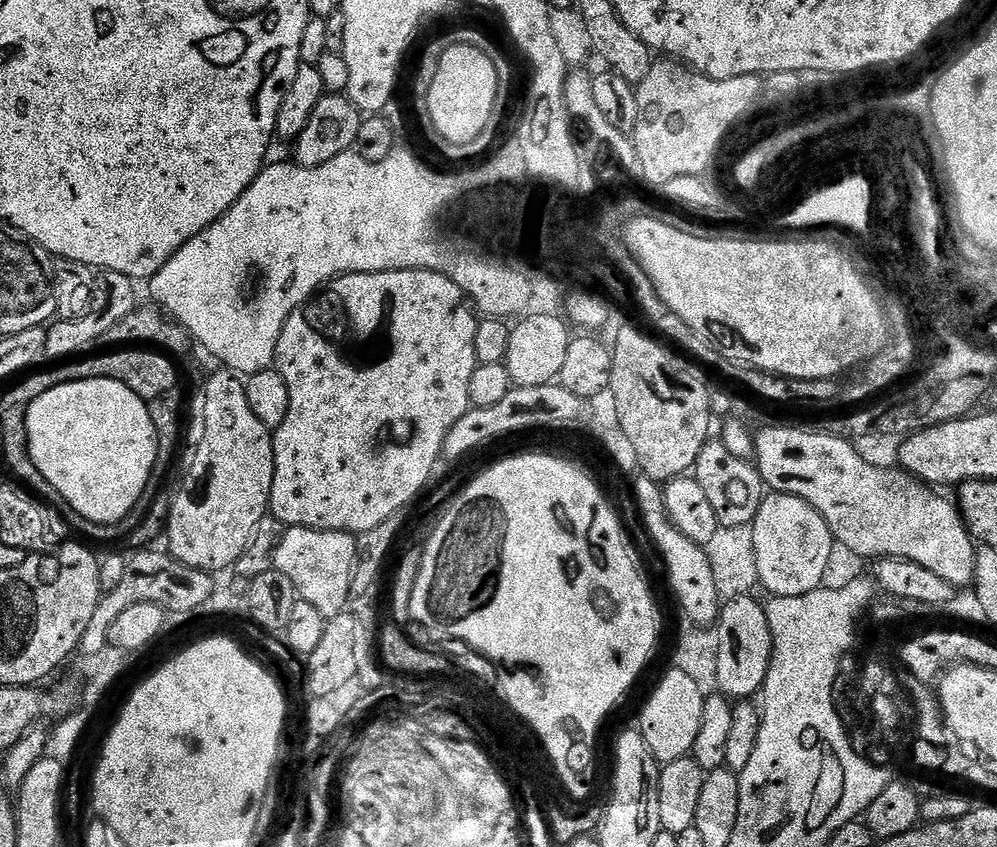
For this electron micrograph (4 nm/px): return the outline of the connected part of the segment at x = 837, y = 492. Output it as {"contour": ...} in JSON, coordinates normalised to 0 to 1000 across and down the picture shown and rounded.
{"contour":[[[806,503],[806,505],[766,505],[763,510],[759,509],[757,516],[758,537],[756,540],[756,550],[762,556],[762,562],[765,564],[767,573],[775,581],[783,581],[784,583],[792,583],[796,588],[804,588],[804,593],[816,597],[816,602],[820,602],[820,607],[824,607],[828,621],[835,627],[836,639],[842,646],[844,642],[849,651],[856,652],[859,656],[879,656],[878,659],[921,664],[921,668],[929,668],[929,673],[933,673],[933,678],[941,678],[941,682],[949,682],[949,687],[953,687],[956,694],[960,697],[966,697],[967,693],[972,693],[975,689],[980,643],[975,636],[975,629],[972,628],[970,621],[967,619],[967,610],[964,609],[962,599],[956,591],[954,595],[949,587],[942,586],[939,582],[942,580],[928,574],[922,566],[912,562],[906,555],[900,555],[898,551],[896,551],[897,554],[882,553],[881,549],[874,548],[859,530],[860,525],[854,519],[846,519],[843,515],[834,515],[830,510],[816,510],[810,503]]]}

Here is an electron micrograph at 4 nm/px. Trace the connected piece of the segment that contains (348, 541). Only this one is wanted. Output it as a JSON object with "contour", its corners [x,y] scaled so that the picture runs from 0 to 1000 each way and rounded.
{"contour":[[[290,622],[275,653],[275,669],[295,687],[300,707],[311,711],[326,730],[338,727],[347,715],[351,687],[357,675],[358,634],[352,628]]]}

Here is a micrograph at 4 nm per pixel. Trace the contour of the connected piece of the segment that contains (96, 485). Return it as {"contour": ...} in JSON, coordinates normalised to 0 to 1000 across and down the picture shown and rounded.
{"contour":[[[99,444],[85,449],[71,449],[46,460],[34,475],[26,494],[28,530],[34,550],[42,563],[58,579],[65,593],[83,612],[100,619],[117,617],[125,612],[144,580],[153,570],[152,556],[158,541],[158,512],[150,496],[145,472],[130,456],[114,446]]]}

